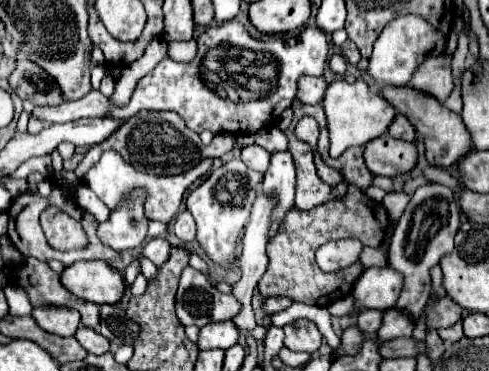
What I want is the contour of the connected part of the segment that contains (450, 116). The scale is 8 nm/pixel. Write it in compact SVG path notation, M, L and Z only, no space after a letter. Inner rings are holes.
M384 86L382 88L382 96L400 112L404 114L410 124L416 128L418 138L424 142L426 146L426 160L430 166L438 166L438 168L452 168L456 166L470 150L472 150L472 140L470 134L466 130L466 126L462 124L462 118L454 112L450 112L448 108L444 108L438 100L434 100L432 96L426 96L422 92L416 92L412 88L394 88L394 86Z

